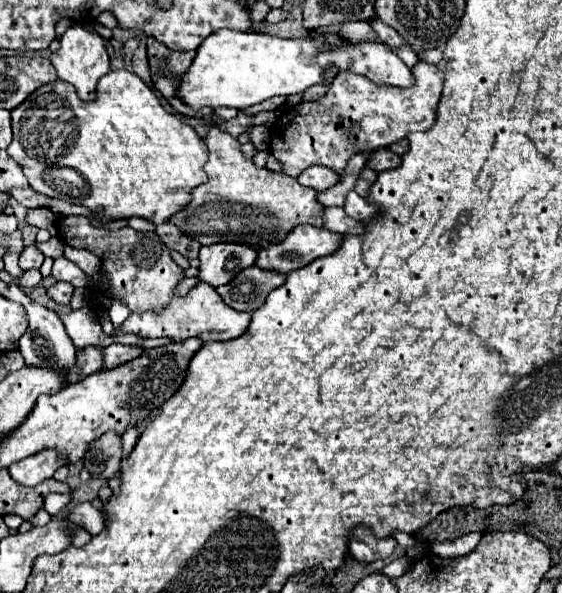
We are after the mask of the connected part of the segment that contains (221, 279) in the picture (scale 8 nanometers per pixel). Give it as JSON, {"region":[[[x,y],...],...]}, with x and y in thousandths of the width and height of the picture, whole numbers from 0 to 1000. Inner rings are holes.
{"region":[[[383,410],[383,413],[358,417],[354,427],[358,447],[354,447],[351,470],[375,484],[404,481],[436,450],[447,450],[454,437],[457,437],[457,423],[443,413]]]}

